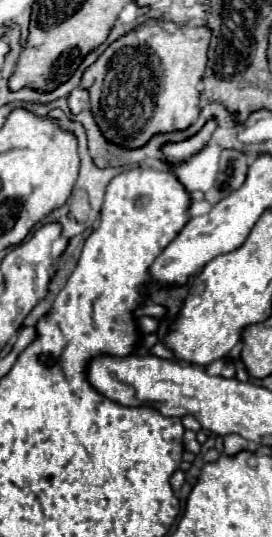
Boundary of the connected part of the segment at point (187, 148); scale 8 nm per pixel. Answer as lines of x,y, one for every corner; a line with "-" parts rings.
208,121
198,135
190,137
190,139
186,139
182,143
168,143
164,147
164,155
170,161
174,161
174,163
180,163
180,161
192,157
194,153
198,153
208,143
208,139
210,139
210,135
212,135
214,129
216,129
216,121

